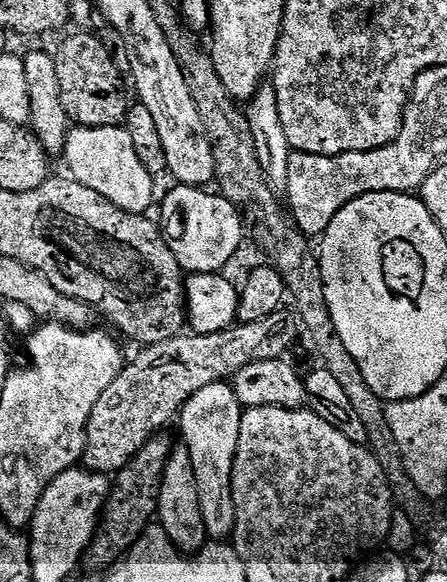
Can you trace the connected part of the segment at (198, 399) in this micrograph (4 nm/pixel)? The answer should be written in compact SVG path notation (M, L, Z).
M212 381L198 390L178 413L180 430L184 434L183 445L191 456L196 456L194 468L204 468L204 488L216 488L216 476L230 476L232 463L238 450L238 438L242 430L245 409L235 396L231 383Z

